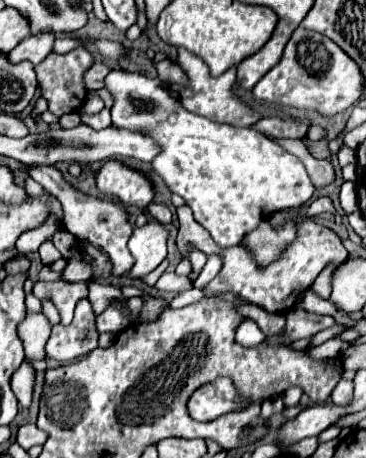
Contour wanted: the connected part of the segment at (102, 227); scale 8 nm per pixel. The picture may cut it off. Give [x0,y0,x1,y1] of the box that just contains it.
[29,166,133,276]

